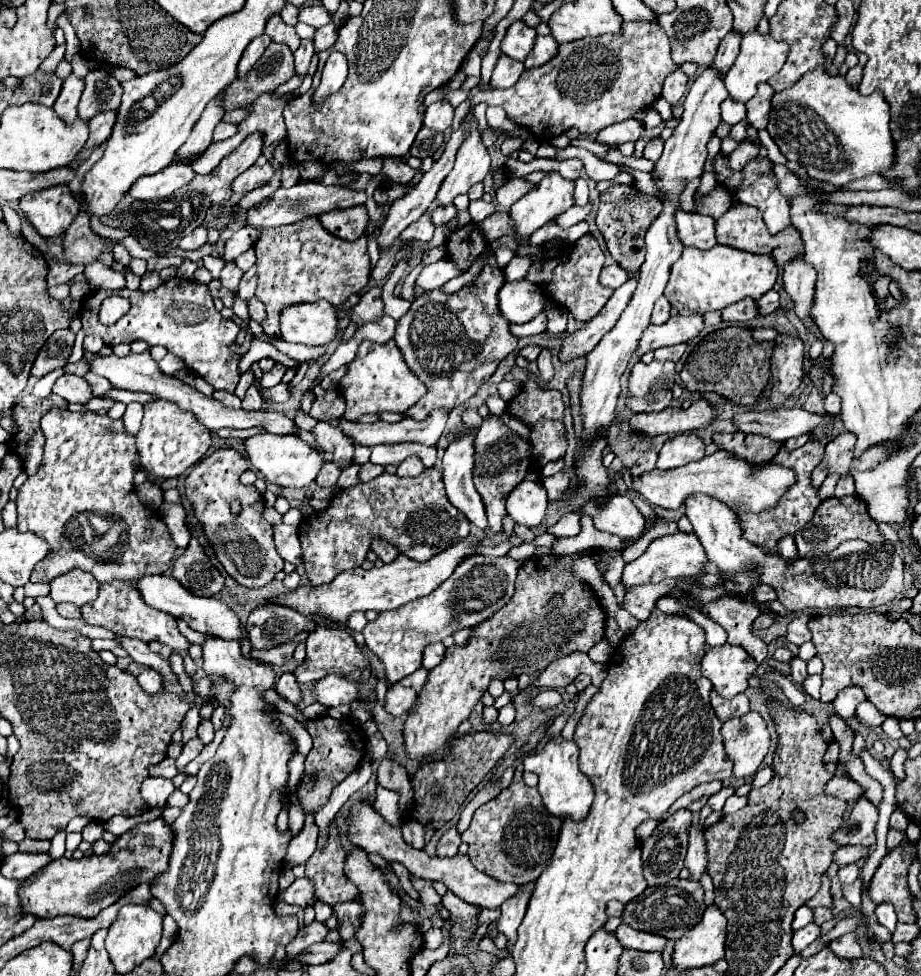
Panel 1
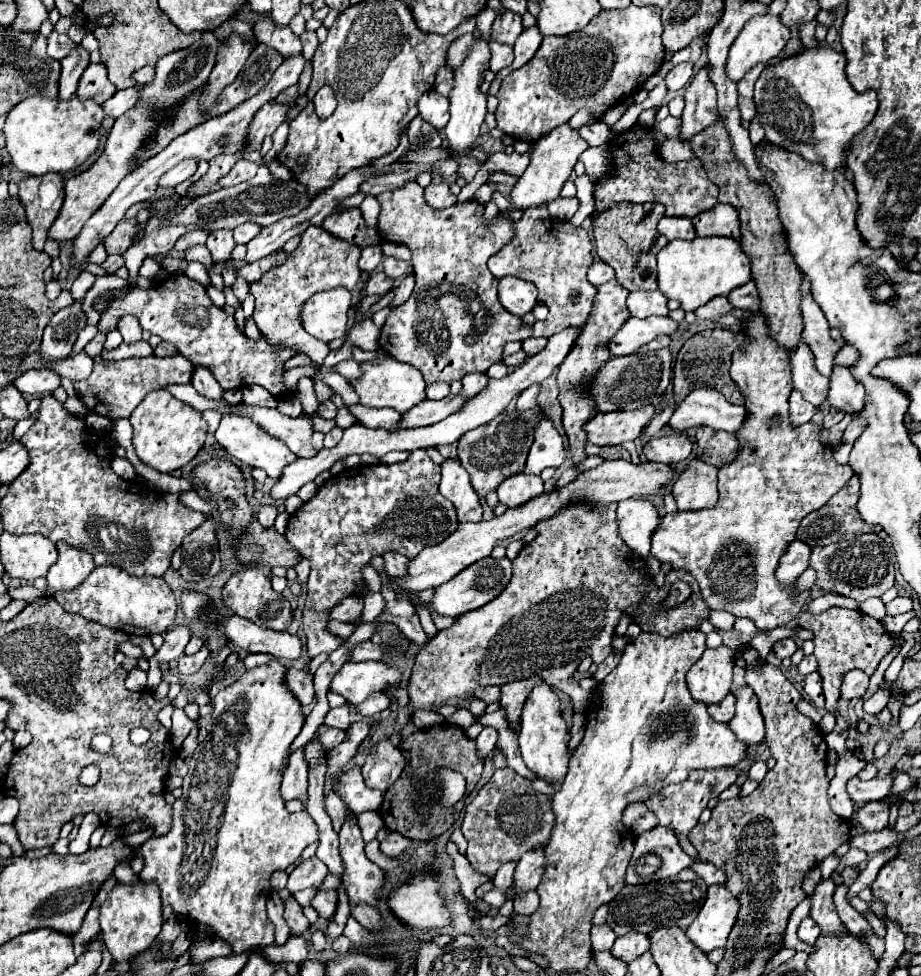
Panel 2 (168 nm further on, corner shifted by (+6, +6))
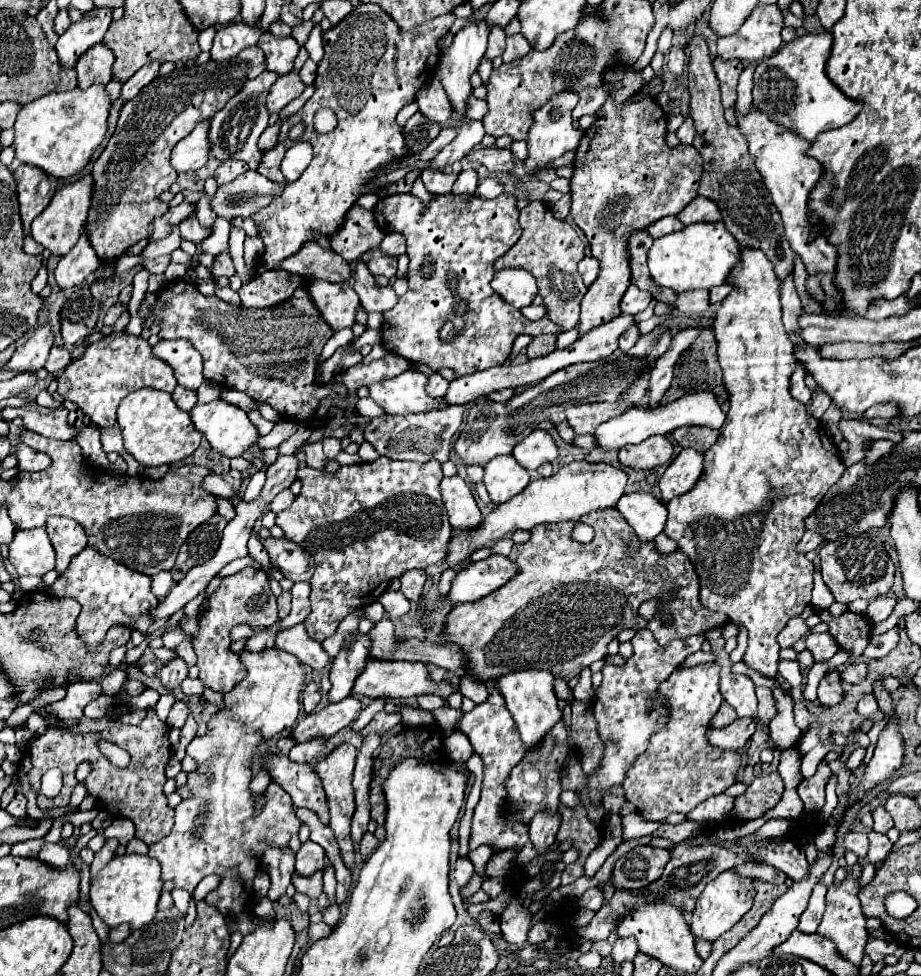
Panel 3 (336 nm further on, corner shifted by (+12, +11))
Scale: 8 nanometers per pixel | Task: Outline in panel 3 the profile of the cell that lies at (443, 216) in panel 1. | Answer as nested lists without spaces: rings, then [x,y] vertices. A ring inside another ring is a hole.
[[[426,169],[420,179],[424,181],[426,189],[432,193],[432,195],[448,195],[452,191],[452,185],[456,181],[456,175],[454,173],[442,173],[442,171],[432,171],[432,169]]]

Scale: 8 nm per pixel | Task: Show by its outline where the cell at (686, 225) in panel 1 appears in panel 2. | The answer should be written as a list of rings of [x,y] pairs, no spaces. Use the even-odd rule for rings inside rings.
[[[664,216],[658,224],[658,232],[664,234],[668,240],[692,240],[696,238],[696,230],[692,224],[692,218],[686,216]]]

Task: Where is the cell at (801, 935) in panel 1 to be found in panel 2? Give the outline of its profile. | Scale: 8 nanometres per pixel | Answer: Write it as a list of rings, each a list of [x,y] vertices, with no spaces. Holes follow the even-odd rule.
[[[806,918],[806,920],[800,924],[800,928],[798,928],[798,938],[800,938],[802,942],[806,942],[806,944],[812,946],[818,936],[820,936],[820,926],[818,926],[812,918]]]

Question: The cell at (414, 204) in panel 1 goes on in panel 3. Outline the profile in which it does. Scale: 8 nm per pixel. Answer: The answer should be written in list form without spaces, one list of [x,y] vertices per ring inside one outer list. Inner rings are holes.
[[[358,263],[354,269],[354,291],[360,295],[360,303],[368,313],[384,313],[392,305],[396,305],[398,297],[391,285],[379,287],[374,283],[374,277],[370,275],[366,263]]]

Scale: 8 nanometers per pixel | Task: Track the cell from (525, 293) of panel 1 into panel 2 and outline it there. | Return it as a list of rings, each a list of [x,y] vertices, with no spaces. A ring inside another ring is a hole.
[[[516,276],[500,278],[498,298],[500,298],[500,304],[510,314],[516,314],[516,316],[528,314],[534,308],[534,304],[538,302],[536,296],[538,296],[538,292],[536,292],[536,286],[532,282],[520,280]]]

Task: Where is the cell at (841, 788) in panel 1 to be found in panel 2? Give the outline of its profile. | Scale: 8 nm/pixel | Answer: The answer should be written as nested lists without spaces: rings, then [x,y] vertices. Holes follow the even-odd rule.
[[[854,776],[846,782],[846,790],[848,790],[850,798],[858,804],[886,798],[890,794],[890,786],[892,786],[892,776],[872,778],[872,780],[860,780],[858,776]]]

